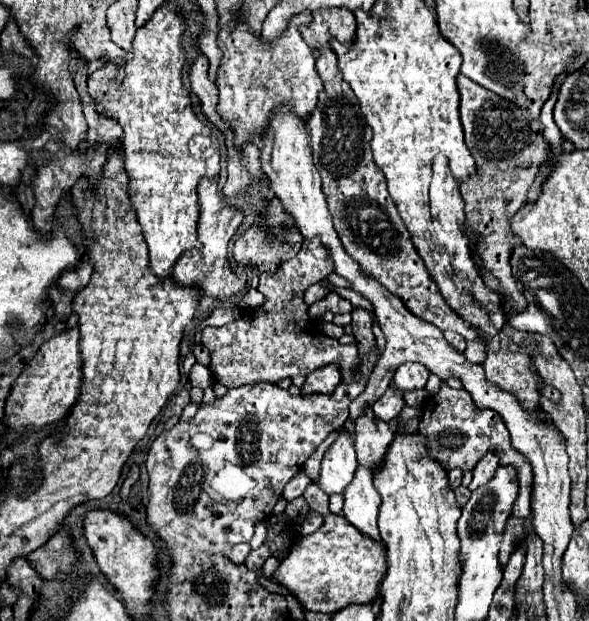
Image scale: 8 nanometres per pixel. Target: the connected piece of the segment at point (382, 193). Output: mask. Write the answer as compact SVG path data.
M331 47L317 49L317 71L323 81L323 93L319 93L317 107L307 119L307 129L311 135L315 167L323 179L323 193L345 251L359 263L365 275L377 279L387 291L397 295L419 319L437 325L441 331L449 329L463 335L467 341L467 361L483 363L487 357L487 343L483 335L475 333L475 329L465 323L441 297L441 291L431 279L423 259L417 257L417 249L411 243L405 223L401 223L399 213L393 211L393 199L387 193L385 175L373 161L369 145L373 137L371 127L361 115L353 89L339 73Z

